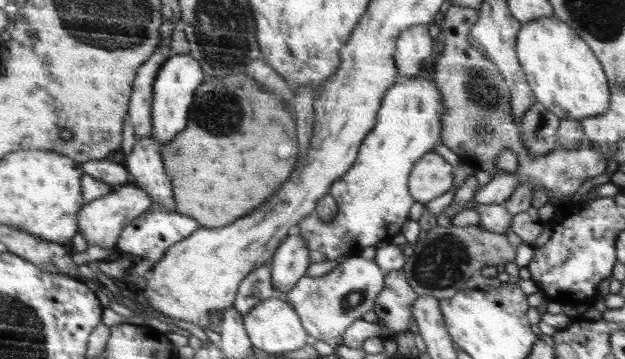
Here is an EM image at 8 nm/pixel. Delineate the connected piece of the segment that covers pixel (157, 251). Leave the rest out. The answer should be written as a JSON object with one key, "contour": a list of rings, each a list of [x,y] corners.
{"contour":[[[153,211],[148,214],[140,214],[131,225],[124,227],[117,241],[117,253],[126,253],[130,256],[139,256],[146,258],[152,263],[157,263],[172,245],[178,244],[184,238],[190,237],[192,233],[198,230],[198,222],[186,214],[180,214],[178,211]]]}

